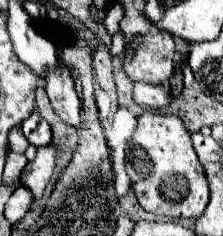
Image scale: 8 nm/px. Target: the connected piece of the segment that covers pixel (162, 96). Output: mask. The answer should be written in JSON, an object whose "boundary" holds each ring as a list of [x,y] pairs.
{"boundary":[[[137,82],[133,84],[133,100],[145,110],[159,110],[171,102],[171,96],[169,90],[165,90],[163,86],[149,86],[145,82]]]}

